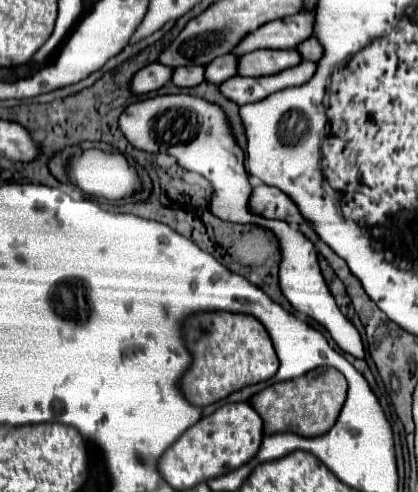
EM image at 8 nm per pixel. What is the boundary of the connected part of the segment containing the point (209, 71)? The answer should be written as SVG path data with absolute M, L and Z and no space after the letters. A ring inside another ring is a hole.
M226 54L226 56L218 56L218 58L214 58L212 62L208 62L208 64L204 66L204 78L206 78L206 82L218 86L222 80L236 76L236 74L234 74L236 60L238 60L238 56Z

